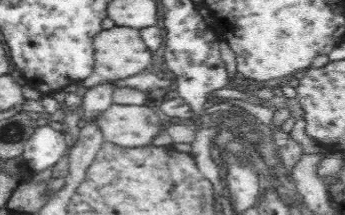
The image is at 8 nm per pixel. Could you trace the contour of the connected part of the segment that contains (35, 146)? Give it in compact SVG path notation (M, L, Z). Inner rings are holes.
M44 125L33 127L31 134L22 140L21 154L24 164L41 172L54 166L59 158L67 156L70 149L68 135Z

